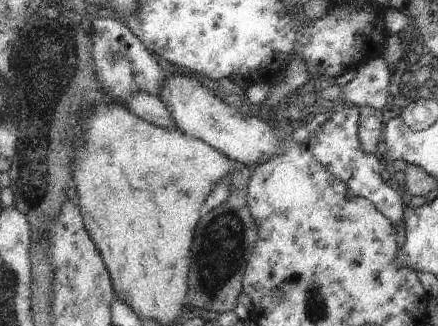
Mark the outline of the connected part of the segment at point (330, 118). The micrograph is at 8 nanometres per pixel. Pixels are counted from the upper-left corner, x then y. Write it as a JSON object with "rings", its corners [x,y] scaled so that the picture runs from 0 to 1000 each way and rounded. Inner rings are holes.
{"rings":[[[790,322],[783,337],[758,344],[733,337],[719,353],[705,356],[701,380],[685,393],[667,393],[655,383],[651,393],[664,411],[671,436],[685,436],[699,448],[699,460],[765,540],[772,540],[804,601],[833,604],[858,632],[872,656],[895,681],[900,706],[918,715],[922,706],[920,647],[927,638],[927,604],[911,577],[897,564],[877,561],[868,528],[874,494],[865,475],[849,475],[826,460],[817,423],[820,328]]]}

